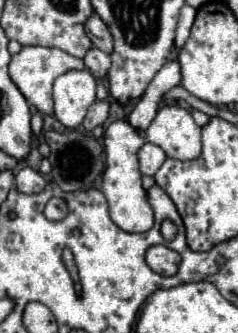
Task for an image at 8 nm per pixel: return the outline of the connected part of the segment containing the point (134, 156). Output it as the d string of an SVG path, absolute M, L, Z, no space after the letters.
M118 119L110 123L110 127L104 131L106 169L102 173L102 193L108 201L112 221L128 233L140 233L152 227L152 209L148 207L146 191L142 187L142 175L138 169L138 149L144 143L146 143L144 131L132 127L126 119Z

